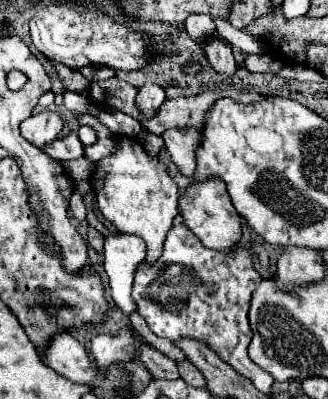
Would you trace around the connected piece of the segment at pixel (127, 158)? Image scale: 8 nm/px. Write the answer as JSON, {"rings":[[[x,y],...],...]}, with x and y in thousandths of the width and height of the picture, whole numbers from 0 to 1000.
{"rings":[[[357,341],[357,371],[308,396],[271,446],[308,536],[375,586],[412,586],[448,612],[448,657],[466,662],[497,622],[521,556],[540,541],[540,461],[485,391],[454,391],[418,346]]]}

